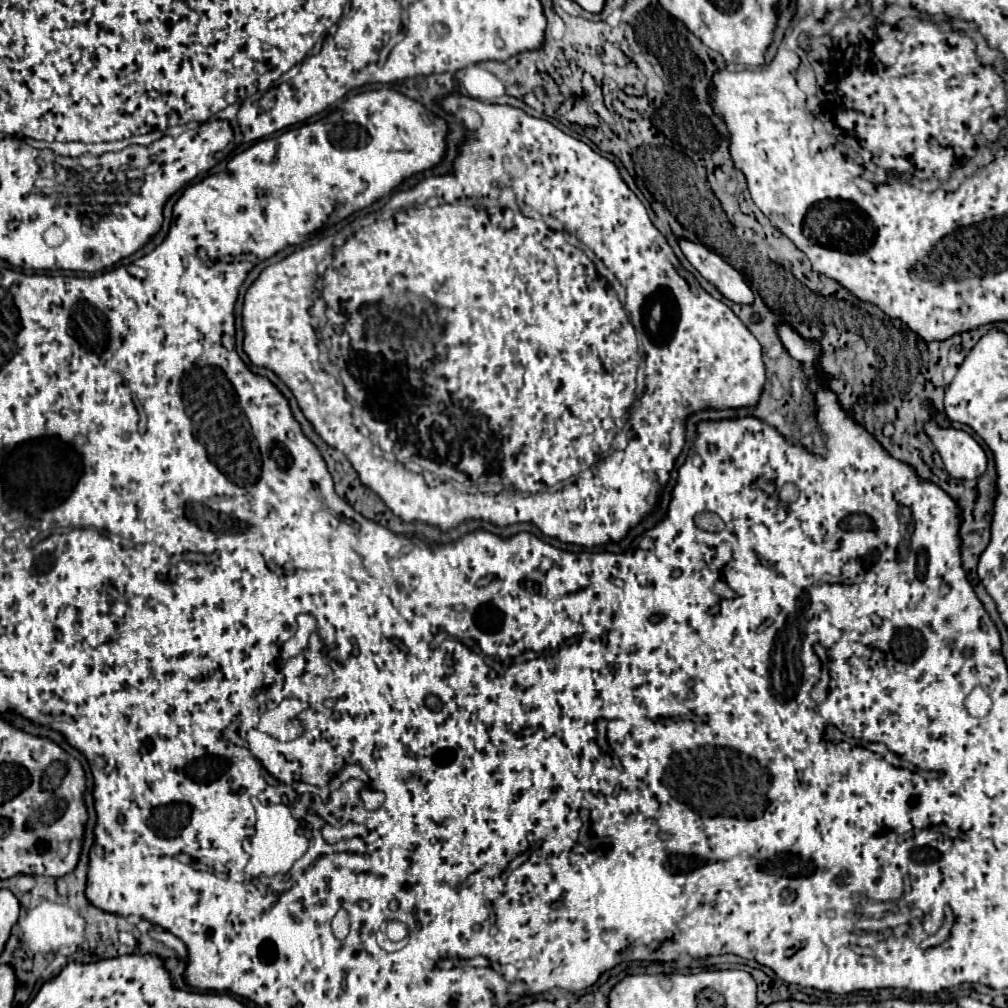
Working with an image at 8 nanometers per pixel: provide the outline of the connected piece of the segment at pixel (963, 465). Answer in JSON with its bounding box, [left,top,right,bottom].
[925,420,987,480]

